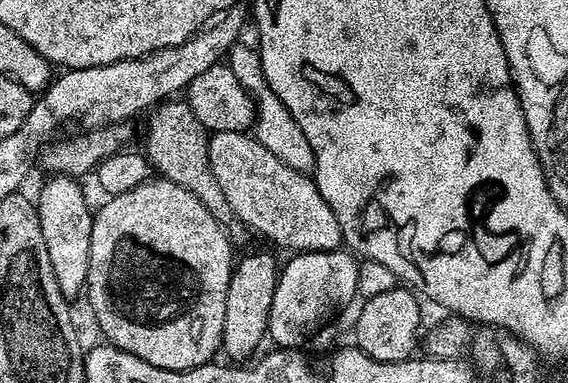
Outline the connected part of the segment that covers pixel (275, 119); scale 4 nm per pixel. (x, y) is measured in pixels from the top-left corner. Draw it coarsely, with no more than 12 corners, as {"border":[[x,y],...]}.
{"border":[[239,42],[226,60],[256,98],[254,136],[295,171],[316,157],[289,109],[267,89],[259,51]]}

